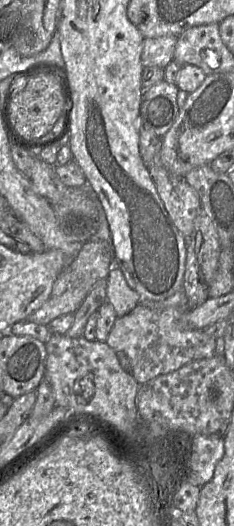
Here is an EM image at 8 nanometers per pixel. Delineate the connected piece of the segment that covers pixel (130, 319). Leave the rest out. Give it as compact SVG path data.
M138 304L130 313L117 317L109 333L106 343L116 352L123 352L130 361L131 375L141 385L160 375L180 369L182 366L204 358L211 358L215 353L215 338L204 330L181 327L181 316L186 309L193 307L166 307L153 310Z

